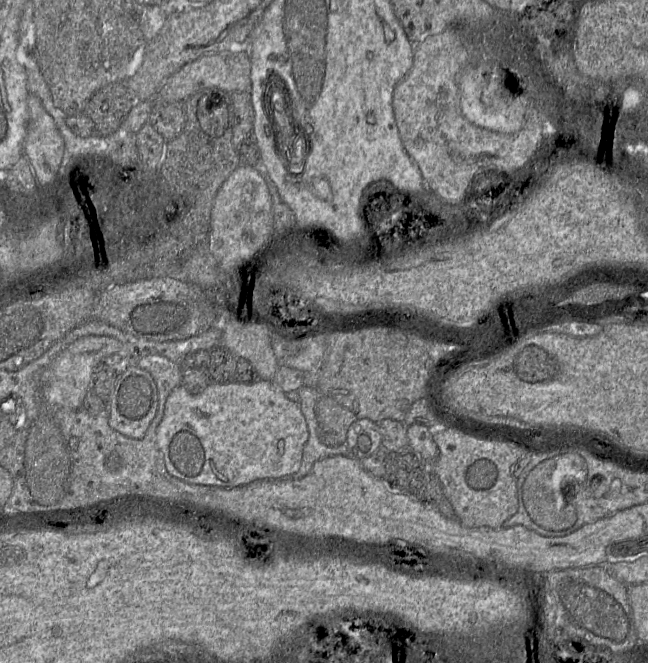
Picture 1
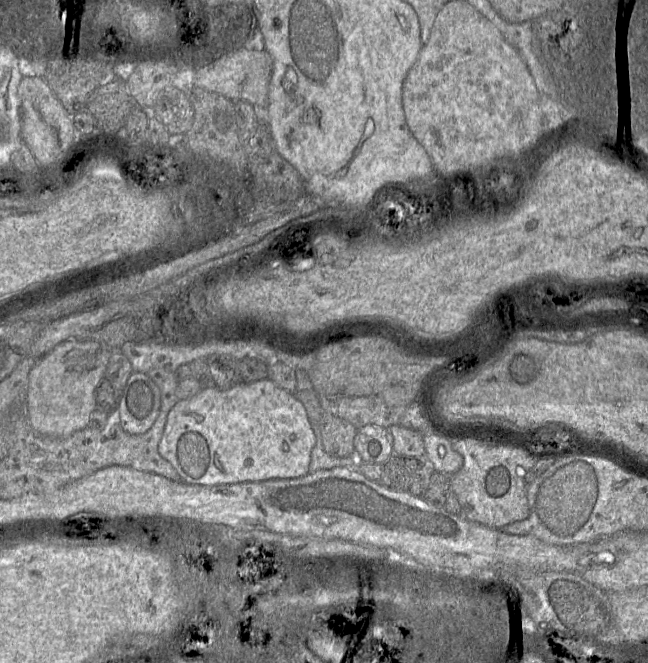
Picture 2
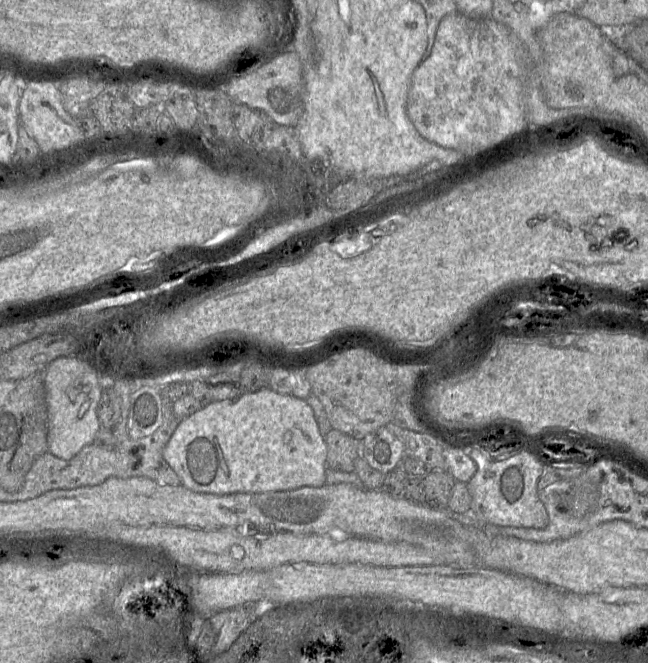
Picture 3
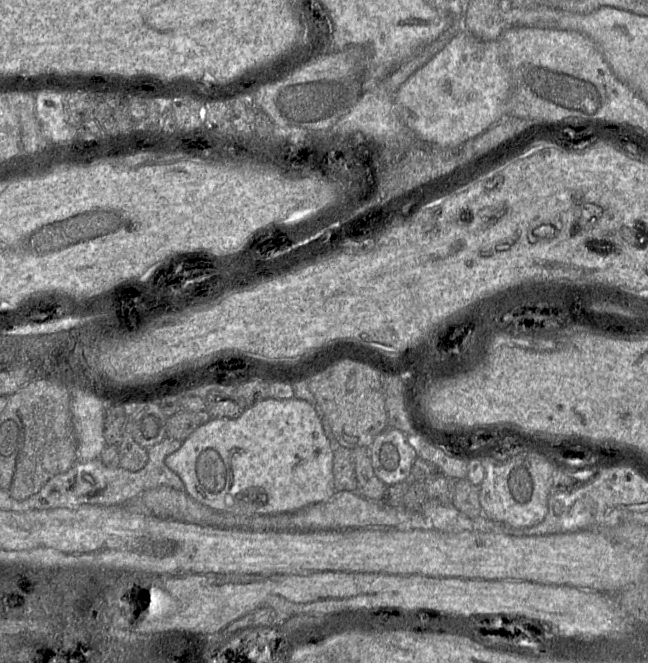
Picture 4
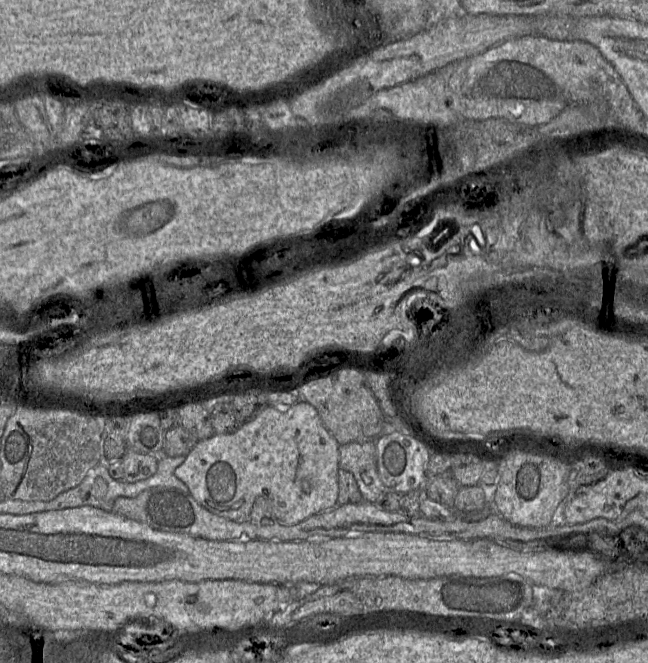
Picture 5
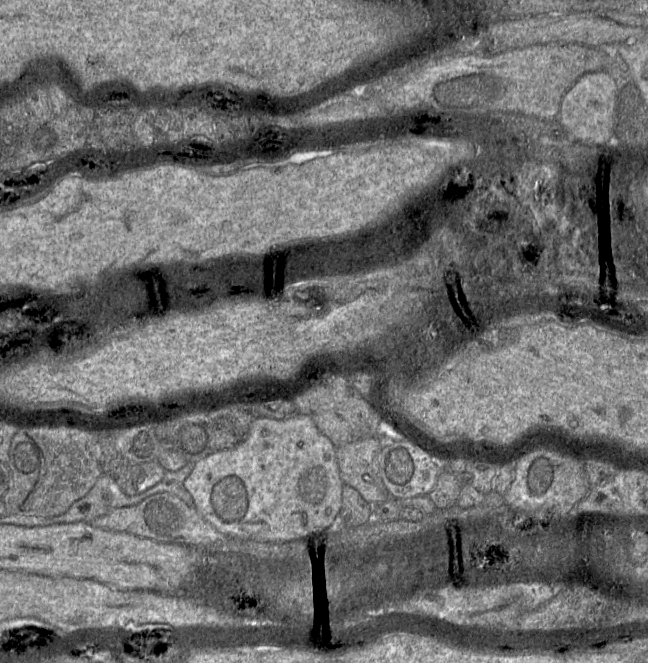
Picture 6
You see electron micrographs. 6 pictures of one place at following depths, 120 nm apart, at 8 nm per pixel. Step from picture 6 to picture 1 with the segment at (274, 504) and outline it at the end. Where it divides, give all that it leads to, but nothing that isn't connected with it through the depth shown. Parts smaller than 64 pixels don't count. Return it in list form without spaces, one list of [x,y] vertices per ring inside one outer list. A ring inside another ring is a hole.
[[[262,379],[250,383],[210,381],[198,394],[190,394],[180,384],[167,397],[164,415],[157,428],[157,446],[170,475],[190,484],[225,488],[293,475],[300,468],[308,438],[308,427],[299,404],[289,400],[273,381]]]

